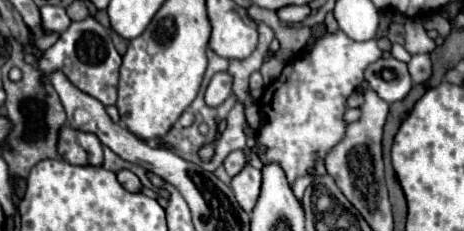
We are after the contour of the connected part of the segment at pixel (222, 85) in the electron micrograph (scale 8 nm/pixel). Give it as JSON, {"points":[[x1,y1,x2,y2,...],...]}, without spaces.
{"points":[[226,72,223,74,215,74,208,87,207,93,205,93,205,101,207,105,211,107,217,107,221,105,229,95,232,94,232,77]]}

